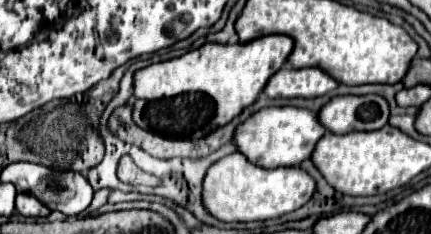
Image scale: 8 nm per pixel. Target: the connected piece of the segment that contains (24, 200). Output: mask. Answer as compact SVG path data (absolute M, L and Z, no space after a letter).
M20 193L16 195L16 213L24 215L24 217L48 217L50 209L46 205L42 205L38 199L34 199L28 193Z

